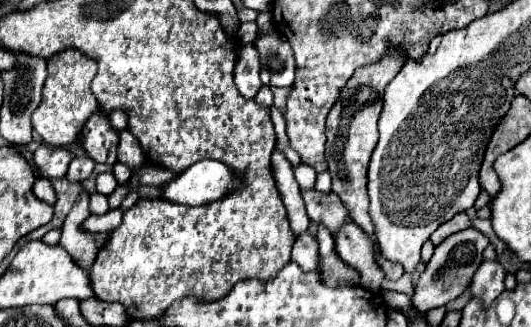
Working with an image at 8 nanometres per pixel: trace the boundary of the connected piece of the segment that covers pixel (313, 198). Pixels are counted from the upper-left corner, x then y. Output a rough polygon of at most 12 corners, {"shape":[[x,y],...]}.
{"shape":[[304,189],[308,217],[336,233],[350,221],[334,193]]}

